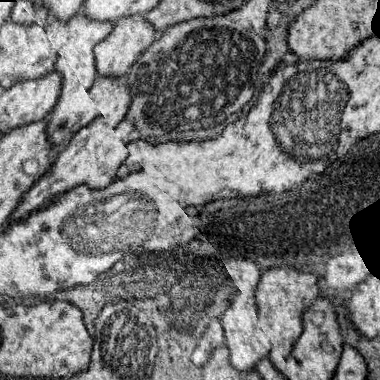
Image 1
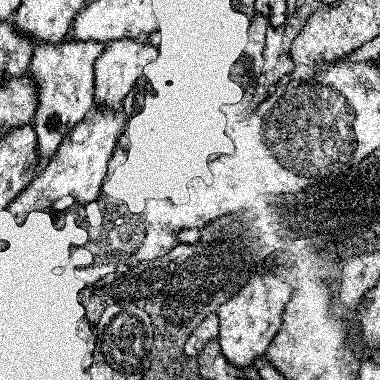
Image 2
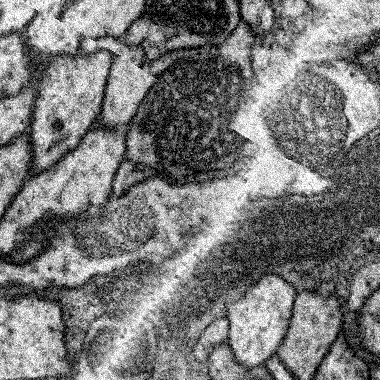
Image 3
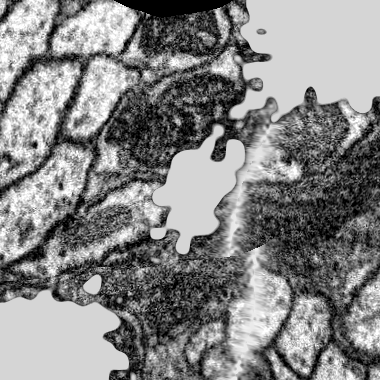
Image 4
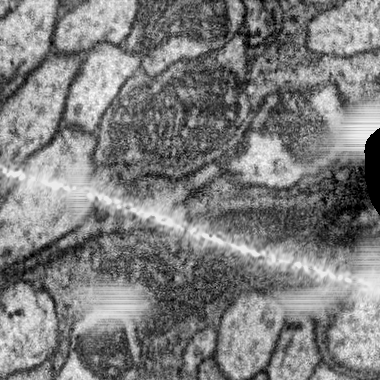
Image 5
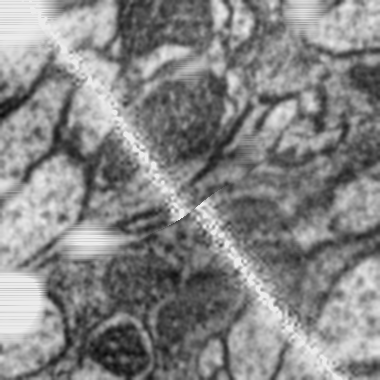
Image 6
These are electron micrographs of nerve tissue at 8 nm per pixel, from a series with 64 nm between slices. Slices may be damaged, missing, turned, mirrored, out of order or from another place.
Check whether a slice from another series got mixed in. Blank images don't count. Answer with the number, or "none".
none

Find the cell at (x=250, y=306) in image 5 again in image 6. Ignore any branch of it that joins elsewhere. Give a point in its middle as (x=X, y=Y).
(x=254, y=346)

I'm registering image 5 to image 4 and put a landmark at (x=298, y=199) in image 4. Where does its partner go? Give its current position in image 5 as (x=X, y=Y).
(x=299, y=204)

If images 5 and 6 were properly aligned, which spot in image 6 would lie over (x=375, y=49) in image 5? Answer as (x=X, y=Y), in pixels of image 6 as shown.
(x=369, y=51)

